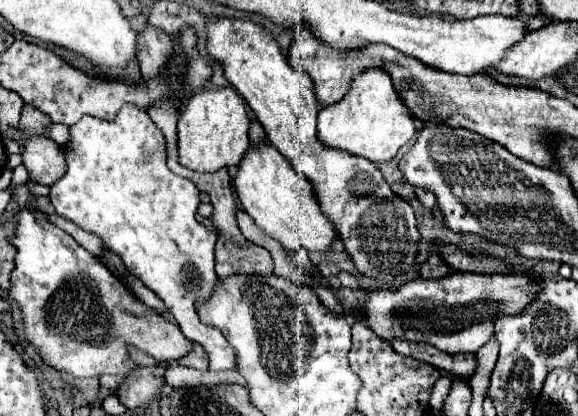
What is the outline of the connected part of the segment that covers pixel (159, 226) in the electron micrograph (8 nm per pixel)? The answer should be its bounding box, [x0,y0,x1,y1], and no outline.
[50,103,236,371]

